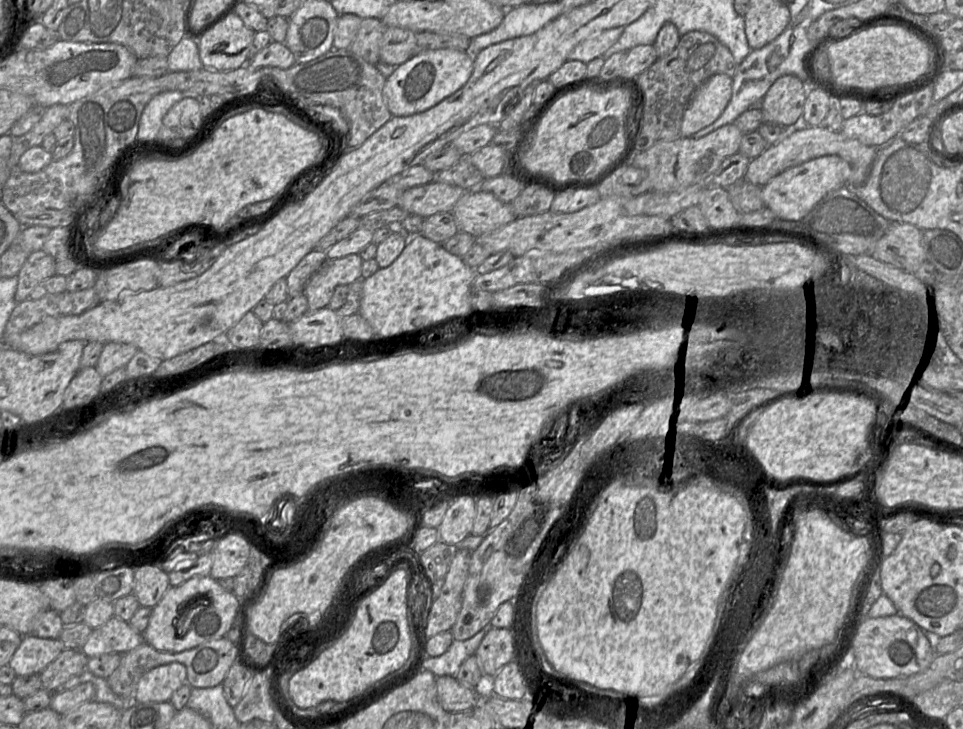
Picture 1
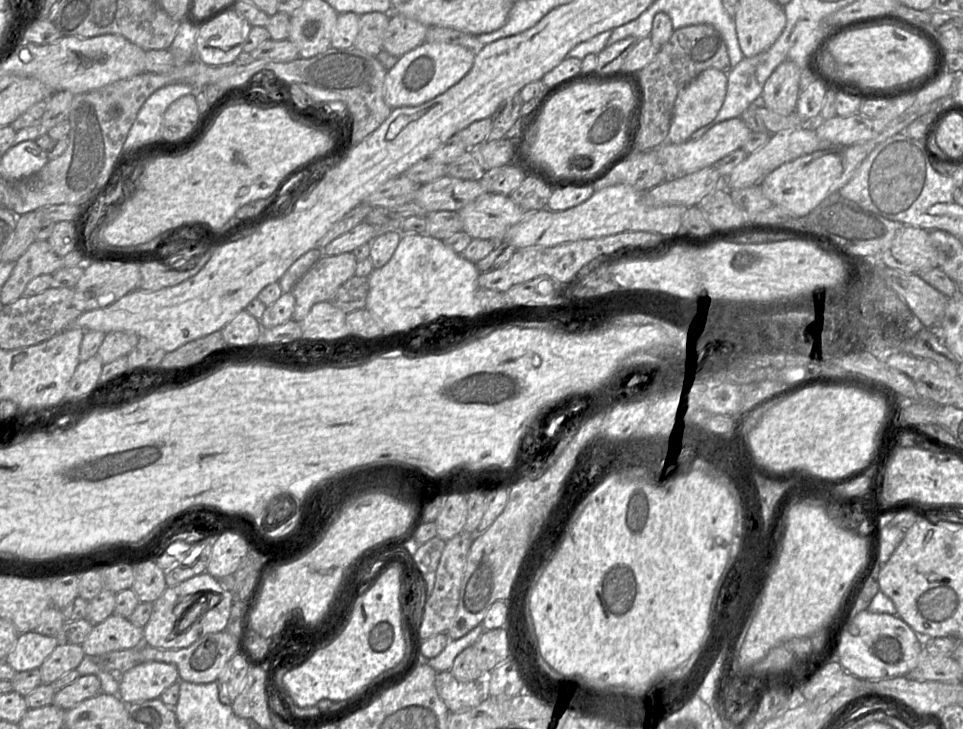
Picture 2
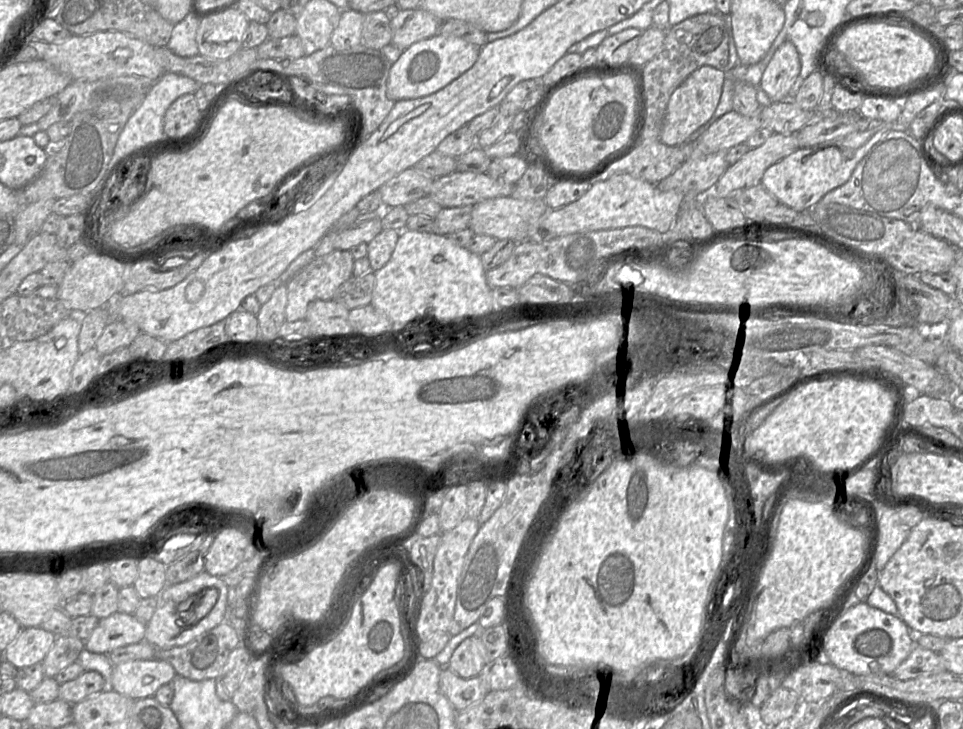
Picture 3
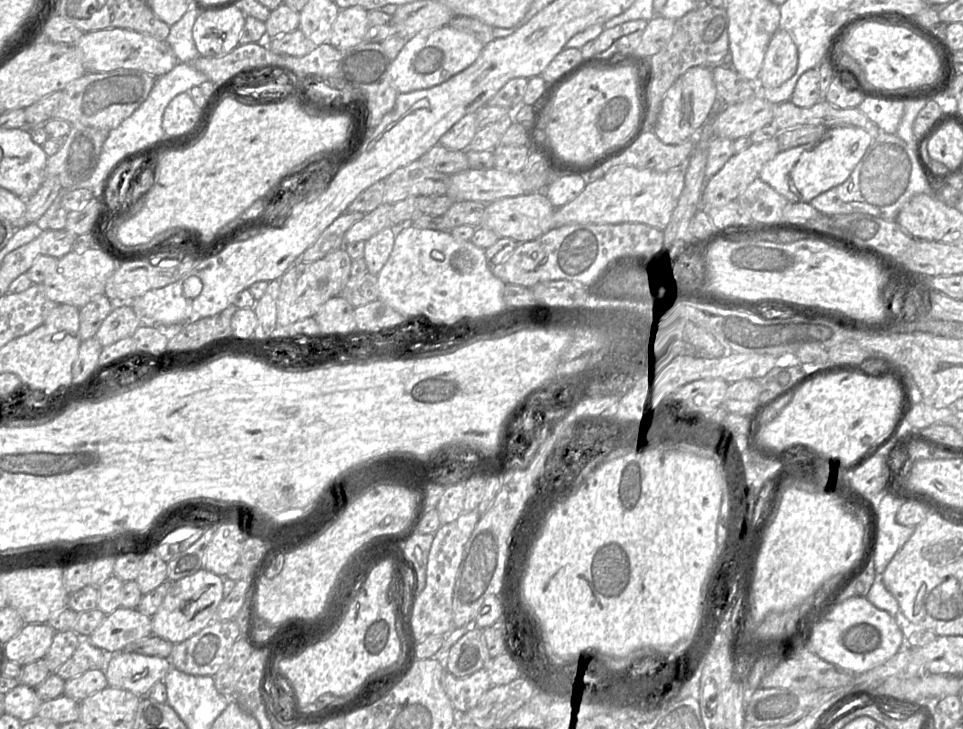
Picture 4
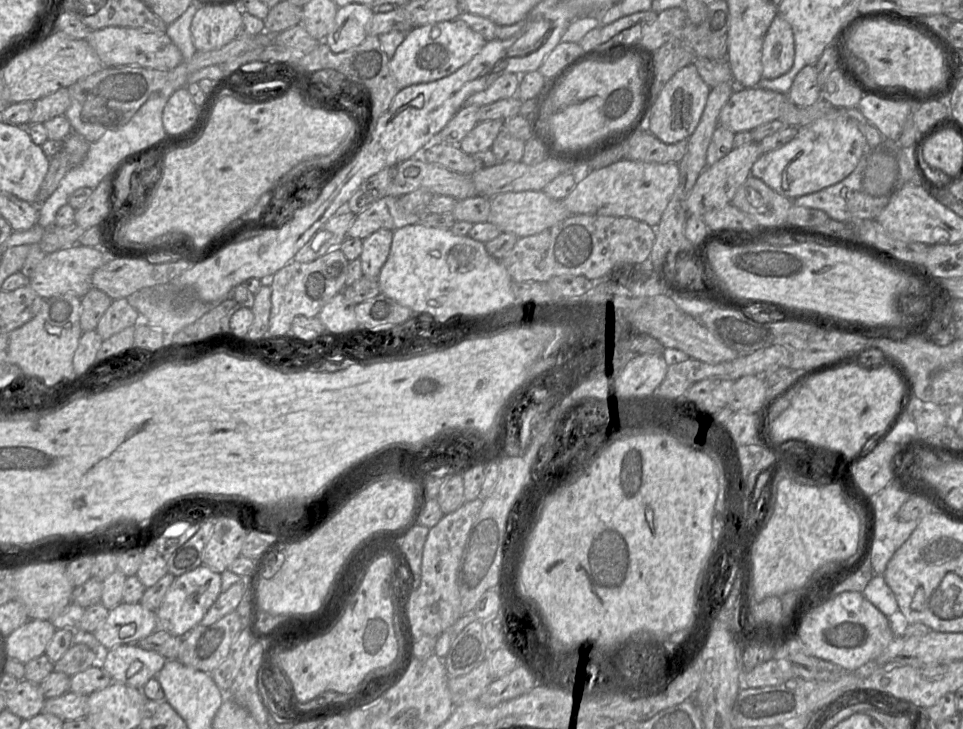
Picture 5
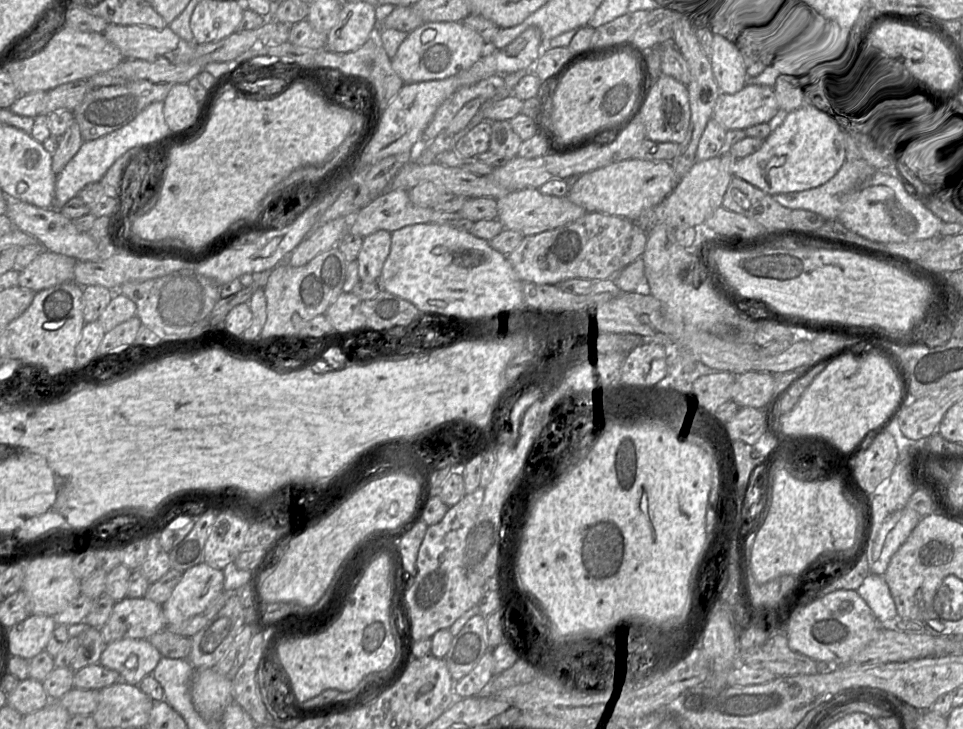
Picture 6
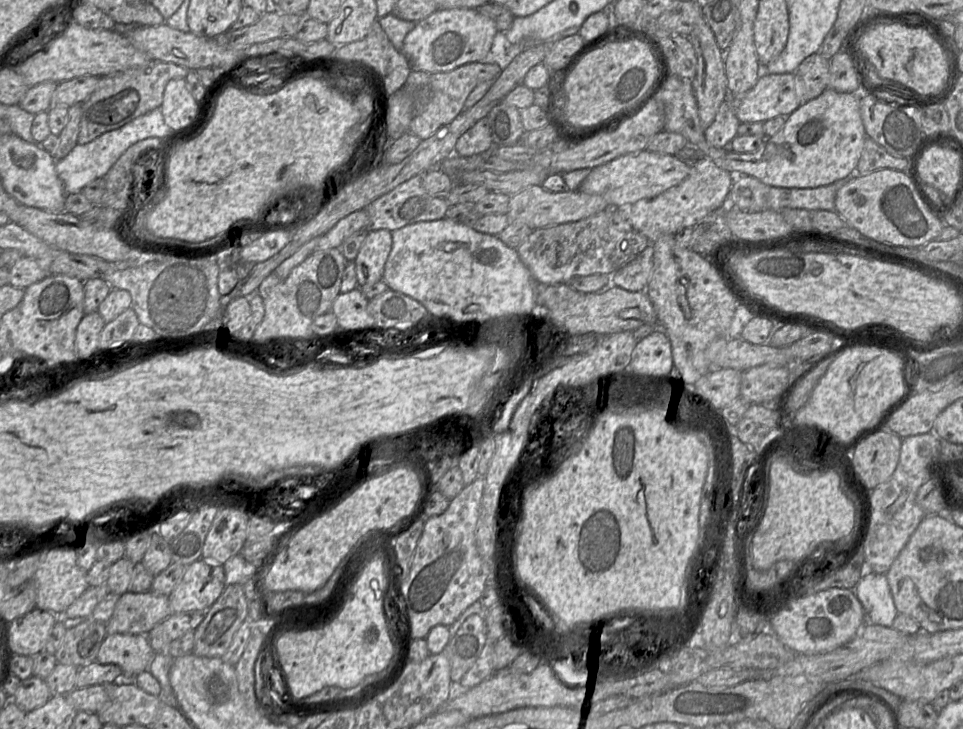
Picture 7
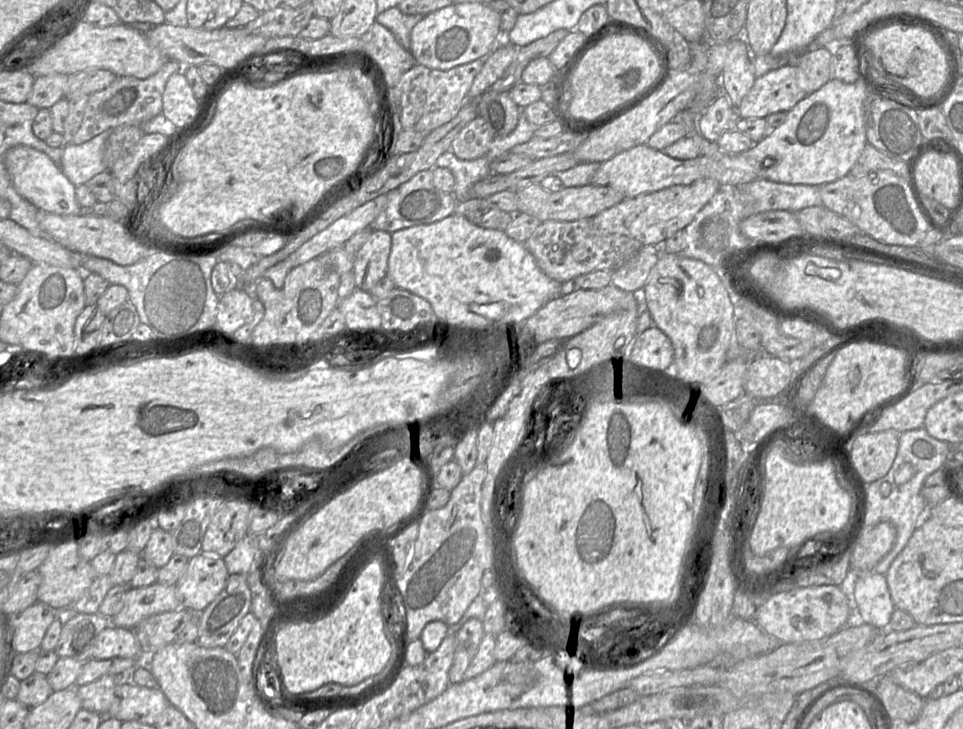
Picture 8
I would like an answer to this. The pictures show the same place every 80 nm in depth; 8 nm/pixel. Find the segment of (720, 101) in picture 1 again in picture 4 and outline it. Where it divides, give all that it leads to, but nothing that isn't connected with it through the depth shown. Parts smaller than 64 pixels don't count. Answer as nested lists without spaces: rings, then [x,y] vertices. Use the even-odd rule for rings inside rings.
[[[694,66],[681,75],[666,92],[655,125],[655,135],[667,145],[677,145],[688,139],[695,139],[701,128],[714,114],[717,90],[712,70]]]

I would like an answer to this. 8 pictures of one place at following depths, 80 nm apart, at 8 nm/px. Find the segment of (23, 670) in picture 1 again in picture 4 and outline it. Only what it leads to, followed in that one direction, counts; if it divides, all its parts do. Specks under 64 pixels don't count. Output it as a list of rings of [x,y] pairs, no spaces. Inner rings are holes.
[[[48,623],[25,624],[17,635],[5,643],[7,659],[25,666],[44,658],[55,633]]]

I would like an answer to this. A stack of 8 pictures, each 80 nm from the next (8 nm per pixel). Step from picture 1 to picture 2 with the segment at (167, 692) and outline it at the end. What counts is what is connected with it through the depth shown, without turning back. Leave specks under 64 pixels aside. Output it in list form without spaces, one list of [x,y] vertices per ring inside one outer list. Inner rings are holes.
[[[138,663],[119,675],[118,696],[126,704],[160,698],[168,687],[179,681],[179,671],[174,664]]]

